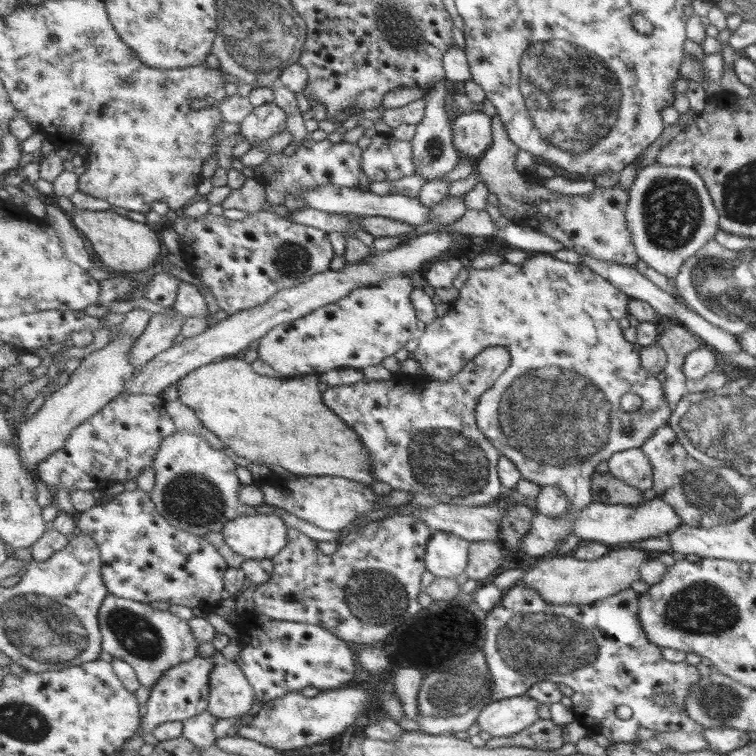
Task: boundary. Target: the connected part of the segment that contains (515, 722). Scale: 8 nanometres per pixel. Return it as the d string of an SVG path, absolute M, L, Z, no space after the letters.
M529 694L495 700L482 710L479 724L494 737L512 736L536 724L540 708L542 703Z

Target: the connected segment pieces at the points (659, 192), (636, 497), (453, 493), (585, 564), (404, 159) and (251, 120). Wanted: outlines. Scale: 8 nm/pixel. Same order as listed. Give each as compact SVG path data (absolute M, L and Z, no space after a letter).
M657 162L647 165L638 171L628 192L629 205L625 214L637 254L668 278L676 277L686 259L718 232L718 211L705 182L692 167L662 166Z
M612 472L594 475L594 504L608 502L611 505L638 506L647 497L638 487L630 486Z
M502 346L488 347L482 354L479 354L473 361L466 365L466 369L452 377L450 381L439 381L430 376L409 375L408 373L398 372L394 379L389 381L379 381L374 379L364 379L353 385L330 386L325 394L326 404L330 406L340 418L343 418L362 436L362 440L369 447L370 456L374 458L374 478L384 484L390 484L393 490L404 490L404 492L423 492L430 494L438 503L459 504L464 506L488 506L494 505L500 497L505 496L505 486L501 480L499 464L503 457L502 450L490 440L489 435L481 429L477 421L477 408L482 396L497 384L498 379L506 373L512 365L512 354Z
M634 548L611 551L599 560L590 561L578 559L572 553L558 555L551 560L540 560L535 568L526 572L521 583L532 590L538 590L537 594L541 598L554 605L579 606L604 602L640 580L641 566L650 558L652 555L648 556L648 551Z
M380 133L372 138L372 144L365 150L362 166L373 181L400 180L412 176L418 172L414 144Z
M266 104L256 107L241 127L241 137L253 146L258 146L258 144L268 142L276 134L288 130L289 116L278 104Z

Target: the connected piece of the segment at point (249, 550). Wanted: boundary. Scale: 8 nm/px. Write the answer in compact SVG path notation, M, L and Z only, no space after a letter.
M254 514L231 520L222 534L228 547L246 560L273 560L289 545L289 528L276 514Z

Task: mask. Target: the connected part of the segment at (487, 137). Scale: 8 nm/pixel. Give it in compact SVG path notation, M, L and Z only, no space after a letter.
M472 111L452 118L454 144L462 156L479 158L494 144L493 117Z

